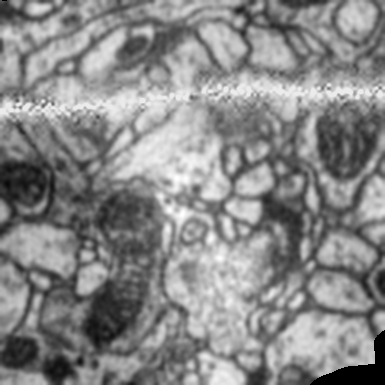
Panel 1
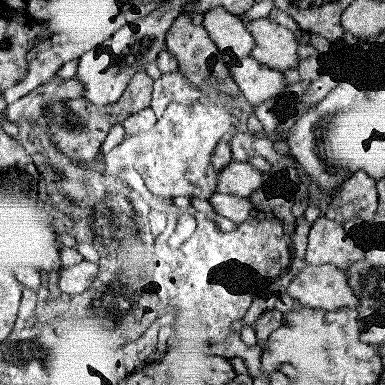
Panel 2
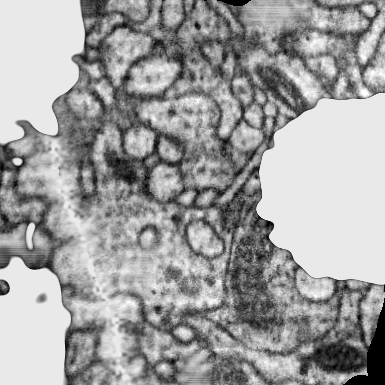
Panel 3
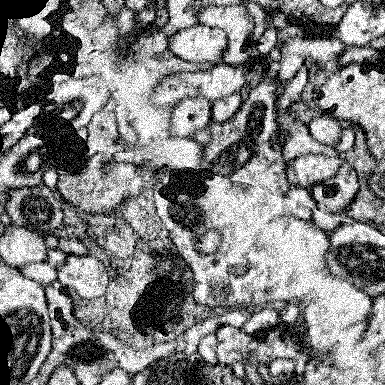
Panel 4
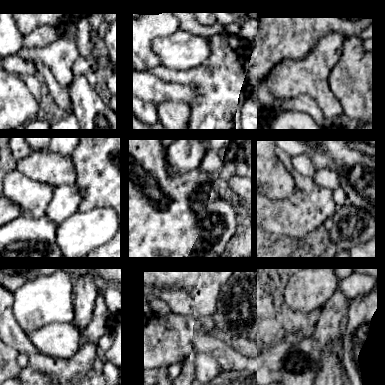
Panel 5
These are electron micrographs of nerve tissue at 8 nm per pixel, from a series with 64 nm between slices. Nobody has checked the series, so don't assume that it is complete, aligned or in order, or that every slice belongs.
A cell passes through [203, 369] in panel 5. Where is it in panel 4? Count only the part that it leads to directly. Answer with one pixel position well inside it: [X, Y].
[208, 349]

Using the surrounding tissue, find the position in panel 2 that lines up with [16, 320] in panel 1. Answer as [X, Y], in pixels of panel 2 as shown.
[6, 321]

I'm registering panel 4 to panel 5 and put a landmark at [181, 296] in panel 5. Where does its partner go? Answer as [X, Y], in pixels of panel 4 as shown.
[241, 309]

